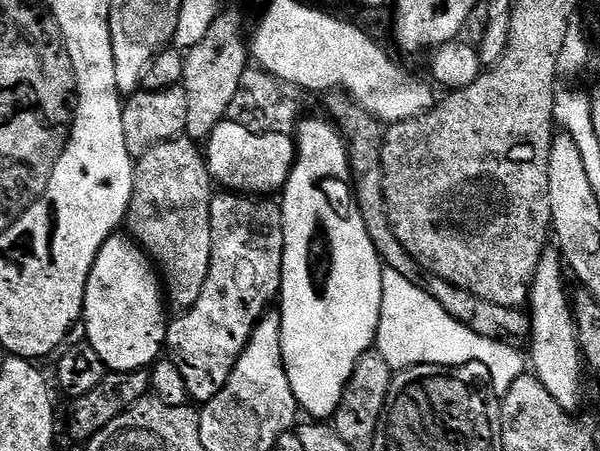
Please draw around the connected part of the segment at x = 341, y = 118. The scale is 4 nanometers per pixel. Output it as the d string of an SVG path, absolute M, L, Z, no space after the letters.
M331 93L326 96L327 111L336 127L339 128L347 143L347 156L351 162L351 181L355 188L355 199L359 203L361 213L365 217L365 229L369 229L369 241L373 241L373 249L377 249L379 260L389 271L401 273L401 277L413 281L417 289L429 293L449 317L461 321L477 333L488 335L490 339L504 341L526 340L531 333L531 316L526 310L517 307L502 307L493 305L493 301L485 301L431 271L426 271L413 256L397 241L397 233L393 233L393 225L389 221L389 209L385 201L385 169L383 168L383 137L384 124L373 118L361 104L356 103L346 93Z

